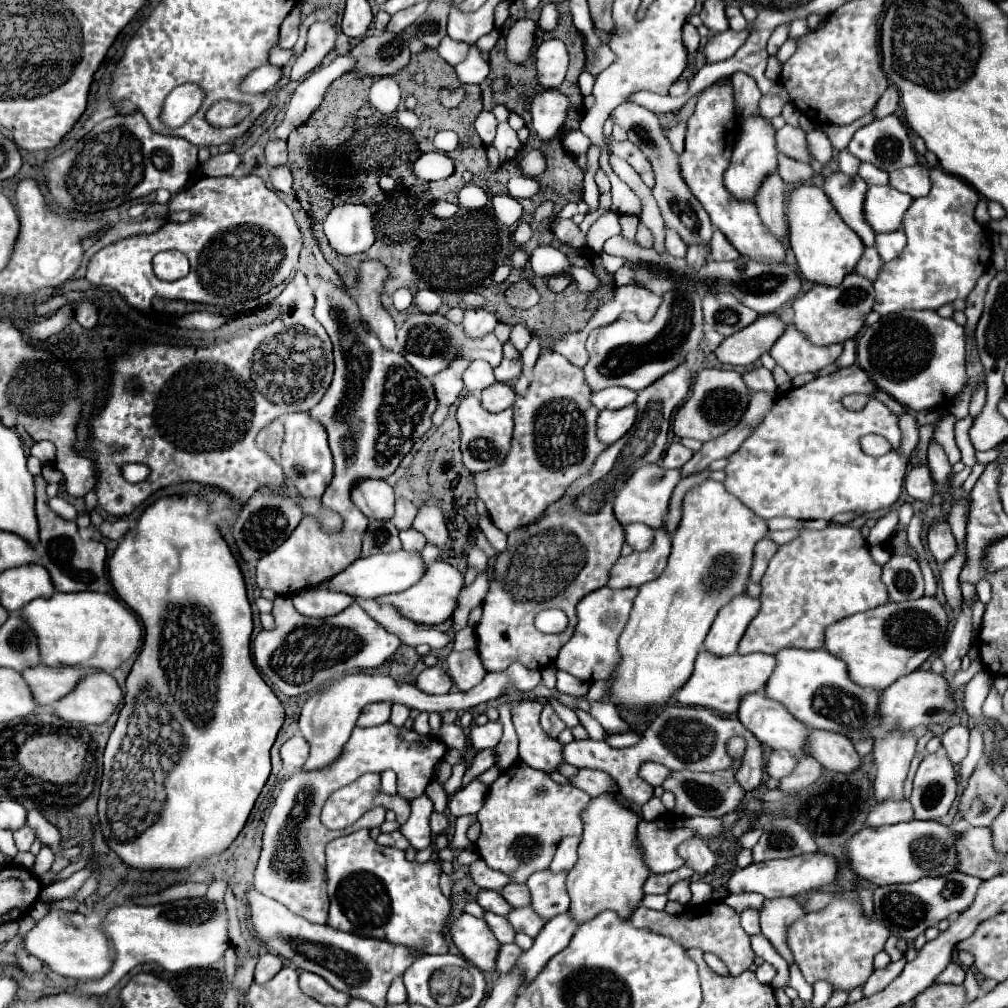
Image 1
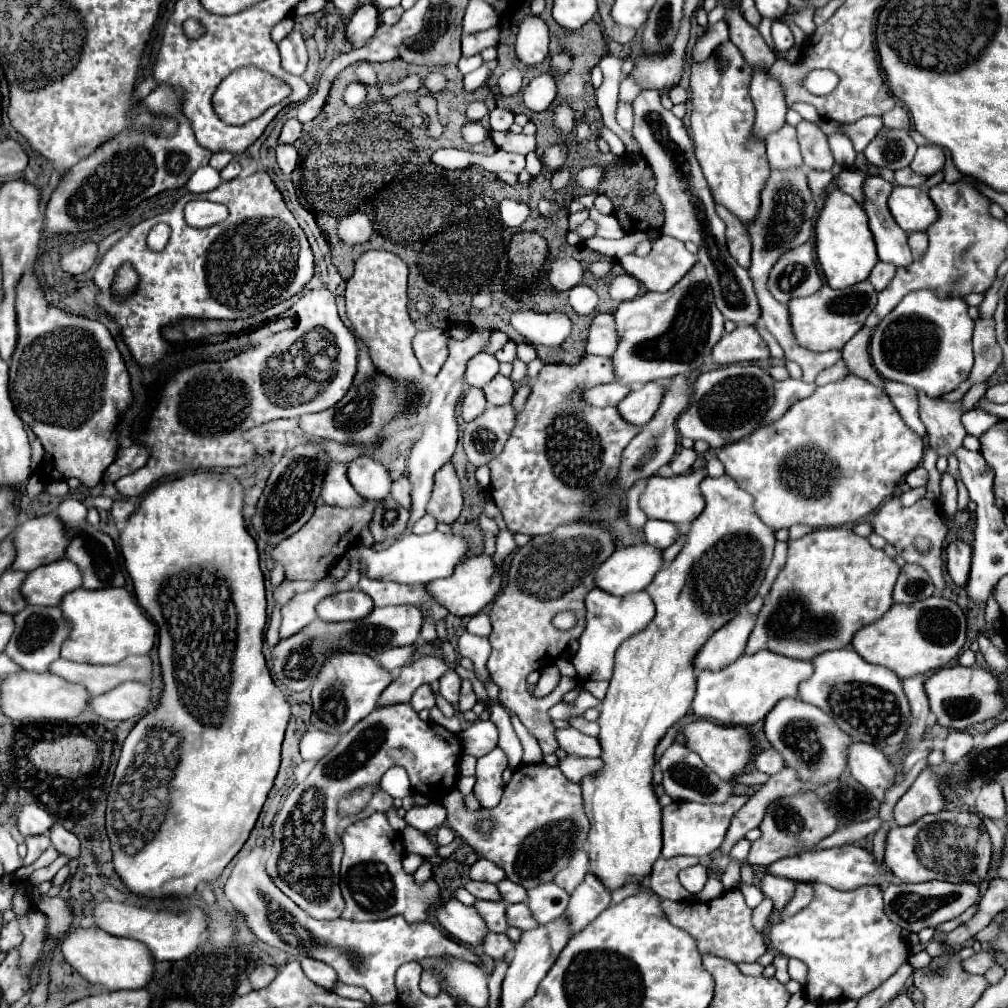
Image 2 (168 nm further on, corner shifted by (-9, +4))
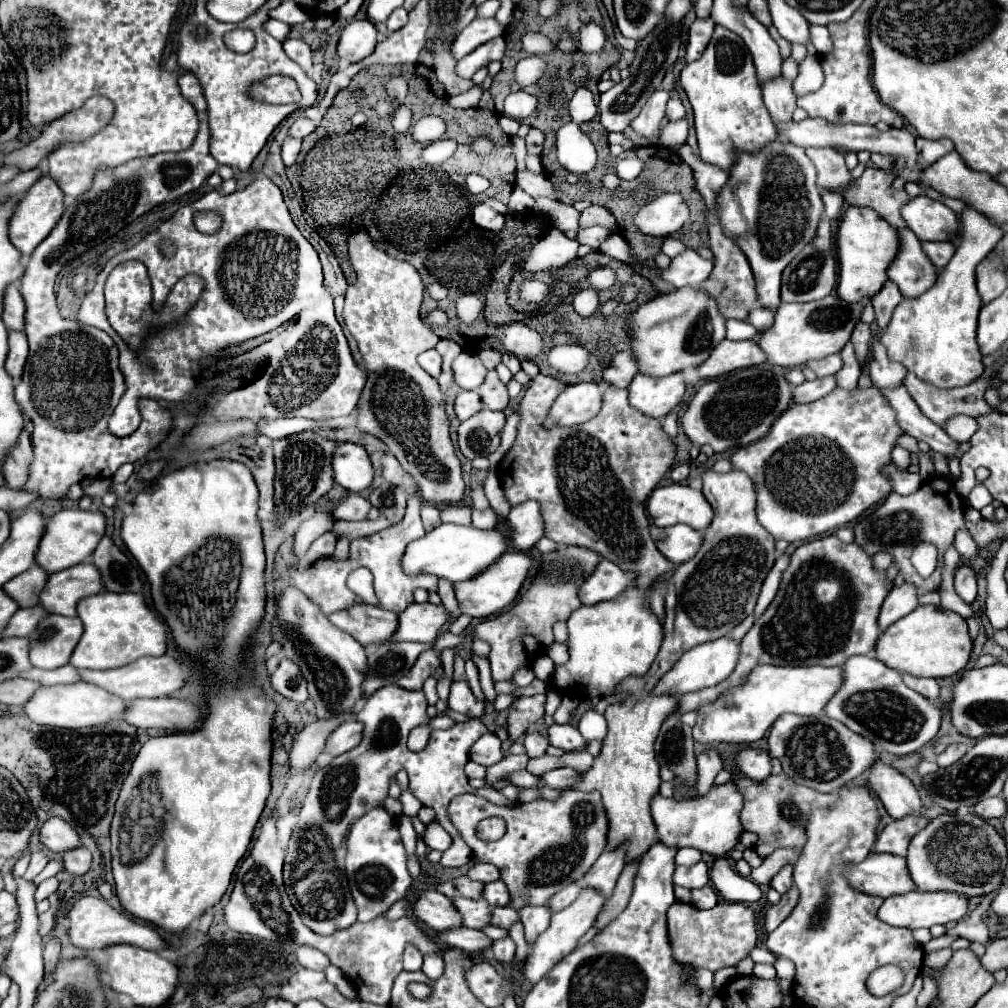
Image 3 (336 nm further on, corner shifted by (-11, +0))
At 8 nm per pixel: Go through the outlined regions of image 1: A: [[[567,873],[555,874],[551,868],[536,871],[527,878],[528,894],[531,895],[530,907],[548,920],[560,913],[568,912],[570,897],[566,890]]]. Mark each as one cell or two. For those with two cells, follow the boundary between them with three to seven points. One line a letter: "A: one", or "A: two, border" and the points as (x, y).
A: one

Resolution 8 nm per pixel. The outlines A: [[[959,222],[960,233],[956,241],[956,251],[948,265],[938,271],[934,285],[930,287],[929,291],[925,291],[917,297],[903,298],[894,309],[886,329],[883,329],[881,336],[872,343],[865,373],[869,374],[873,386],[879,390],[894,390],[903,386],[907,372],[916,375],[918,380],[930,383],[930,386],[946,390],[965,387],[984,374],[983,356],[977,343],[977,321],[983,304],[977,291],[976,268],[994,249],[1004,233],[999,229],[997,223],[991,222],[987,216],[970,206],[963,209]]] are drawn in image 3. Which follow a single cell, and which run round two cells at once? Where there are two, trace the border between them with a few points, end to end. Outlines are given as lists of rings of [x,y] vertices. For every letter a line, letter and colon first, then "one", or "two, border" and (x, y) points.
A: two, border (877, 339), (885, 348), (886, 356), (899, 362), (907, 371)

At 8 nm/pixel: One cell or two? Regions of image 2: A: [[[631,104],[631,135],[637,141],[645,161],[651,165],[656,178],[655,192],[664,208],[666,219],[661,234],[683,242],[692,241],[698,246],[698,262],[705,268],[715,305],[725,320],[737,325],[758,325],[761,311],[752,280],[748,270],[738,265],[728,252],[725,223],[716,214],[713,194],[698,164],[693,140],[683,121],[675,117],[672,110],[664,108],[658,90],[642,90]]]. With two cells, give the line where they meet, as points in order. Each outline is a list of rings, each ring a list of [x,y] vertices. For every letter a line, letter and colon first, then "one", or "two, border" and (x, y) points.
A: one

